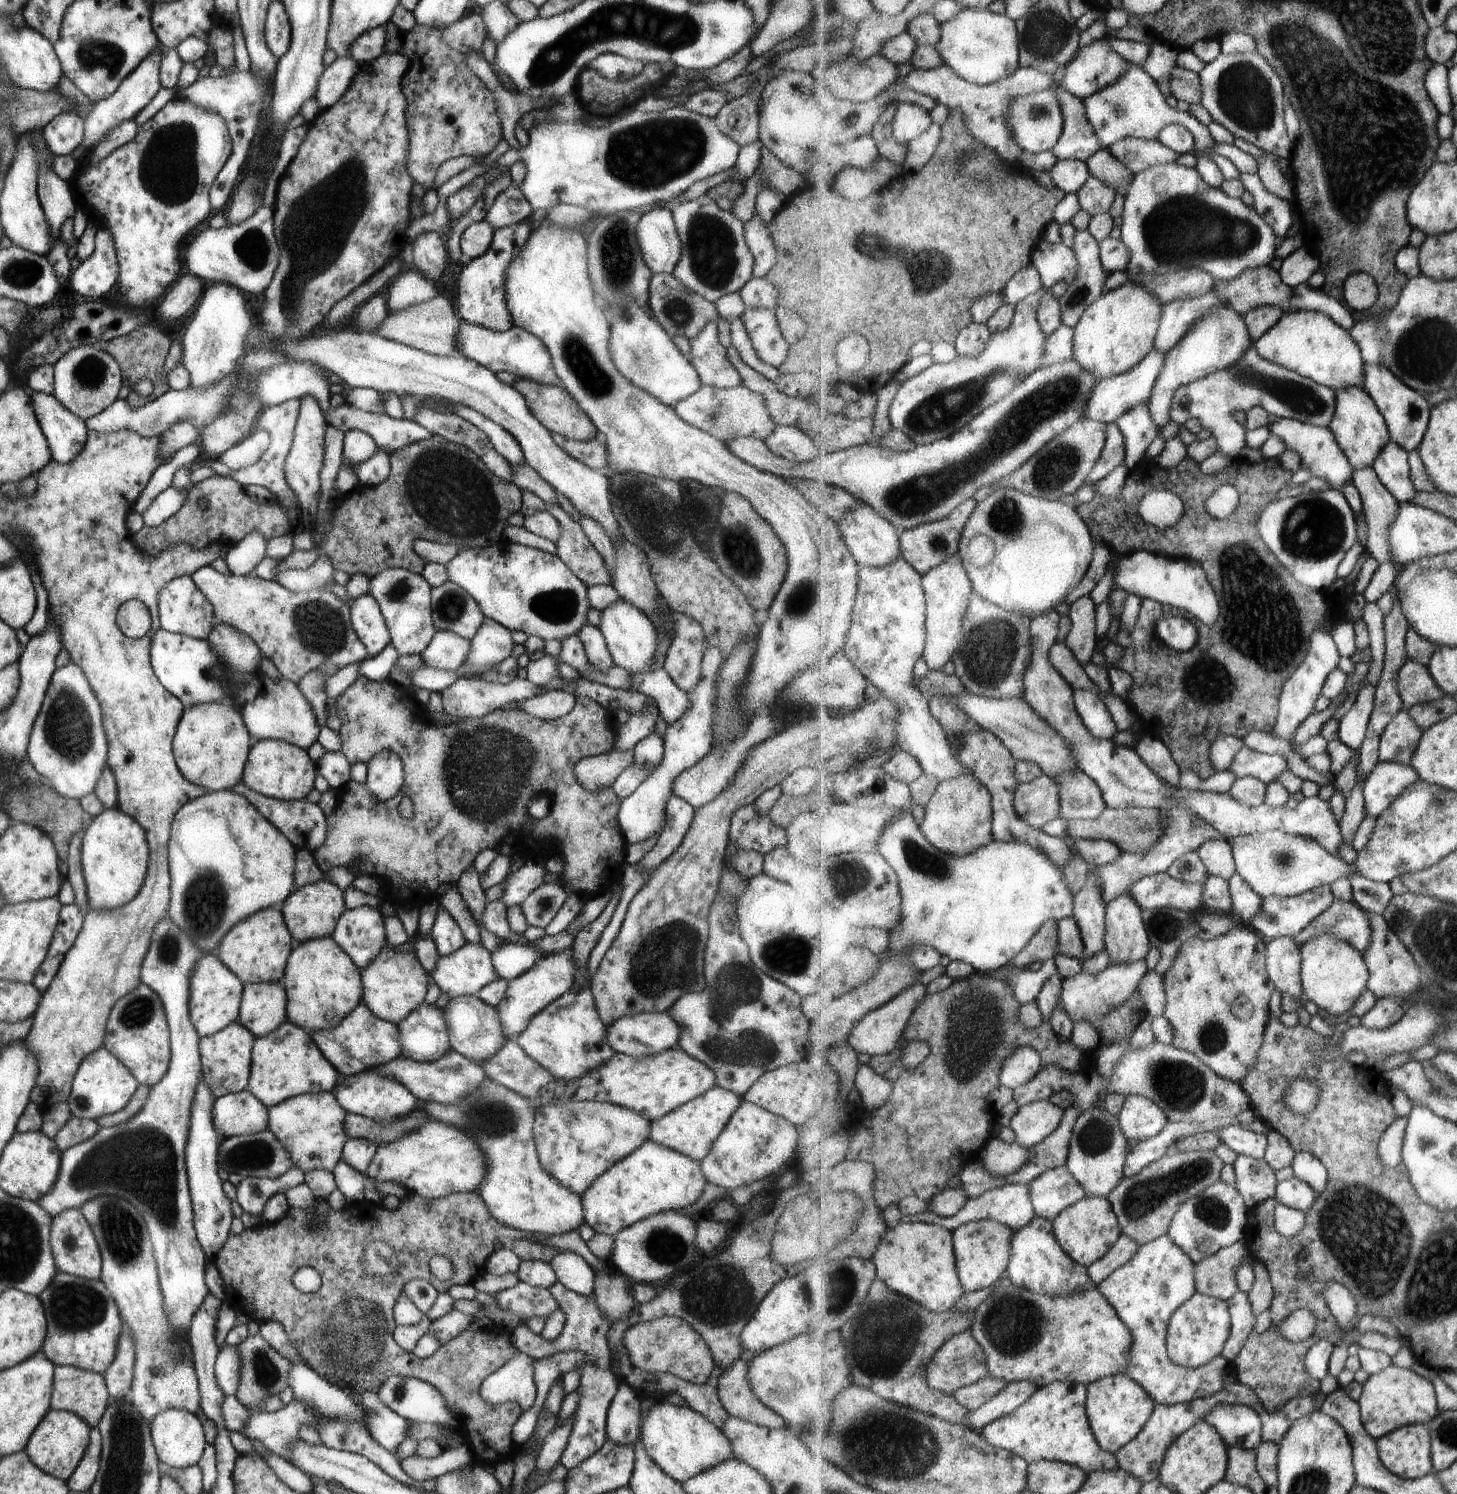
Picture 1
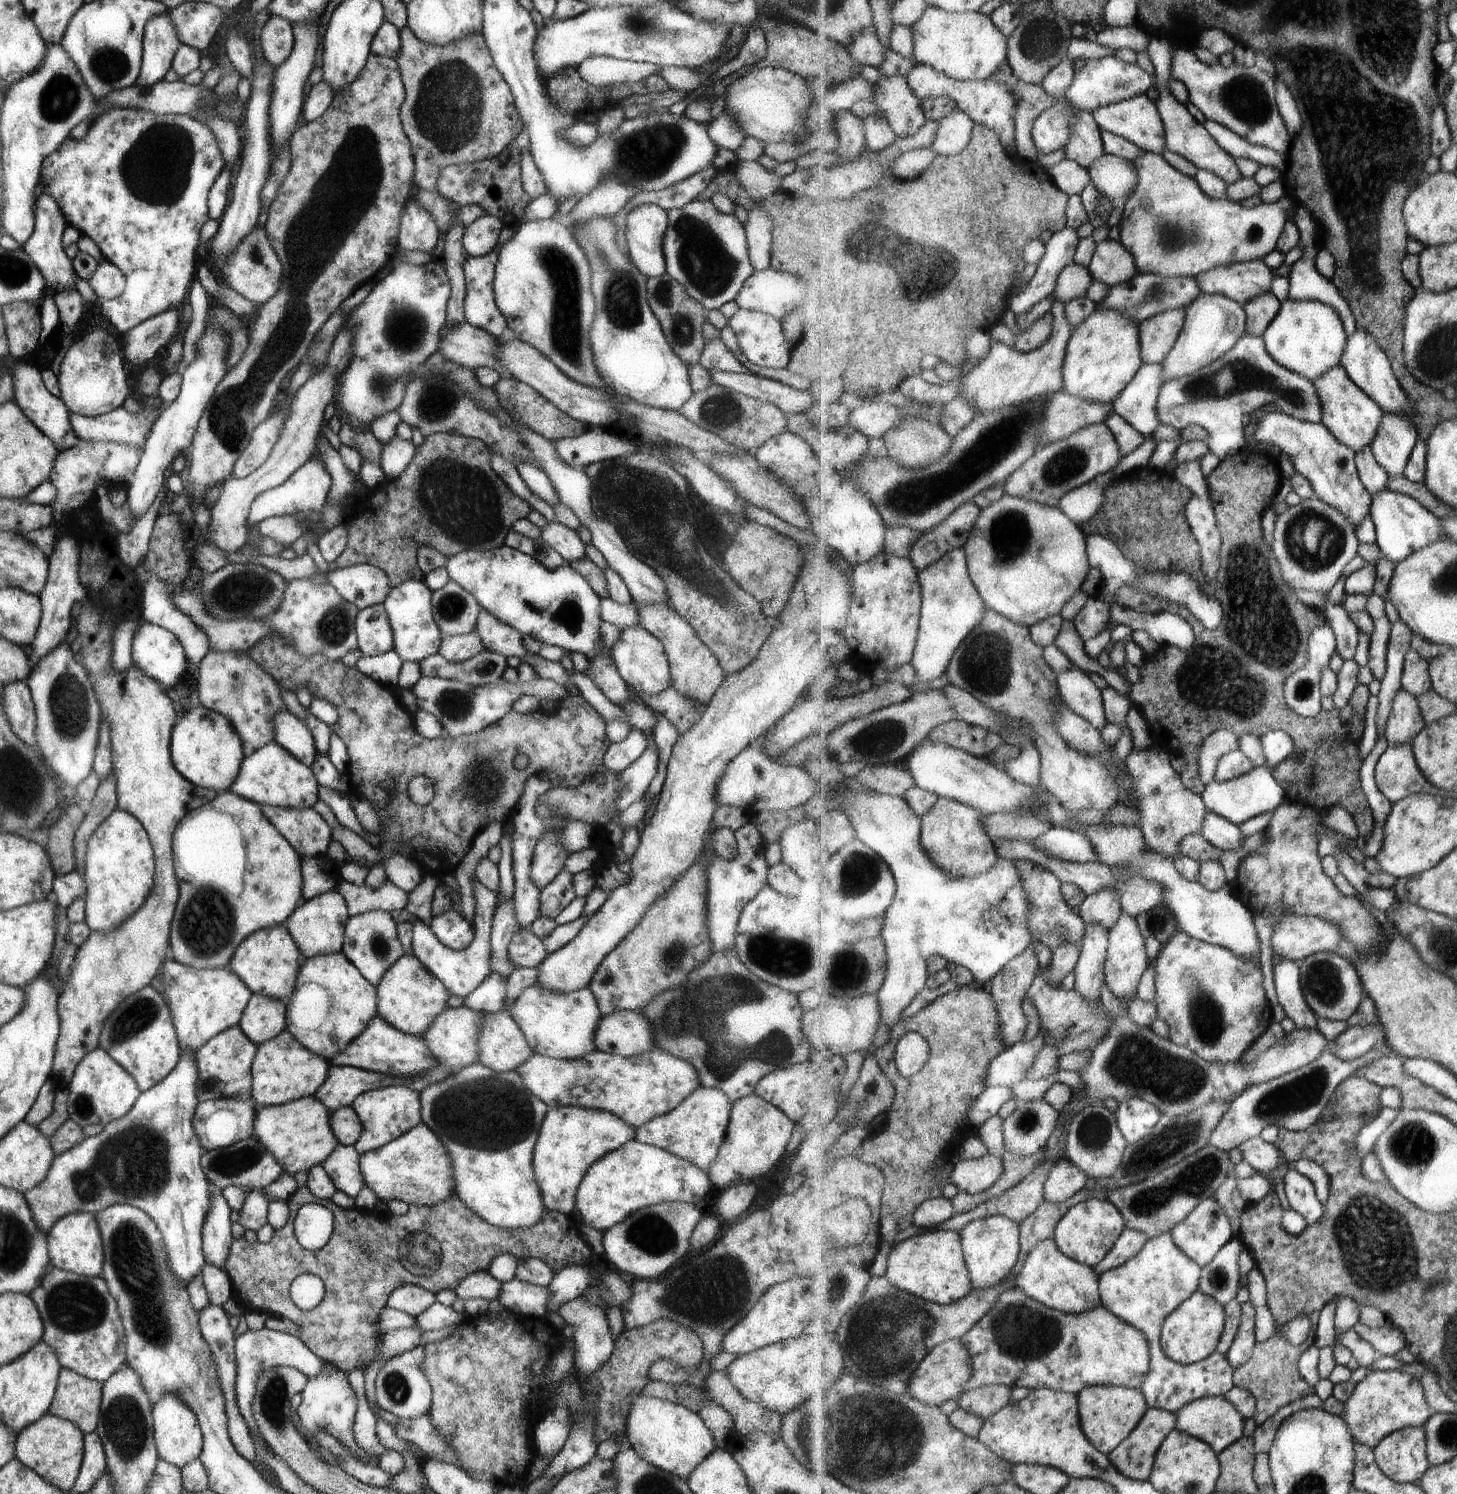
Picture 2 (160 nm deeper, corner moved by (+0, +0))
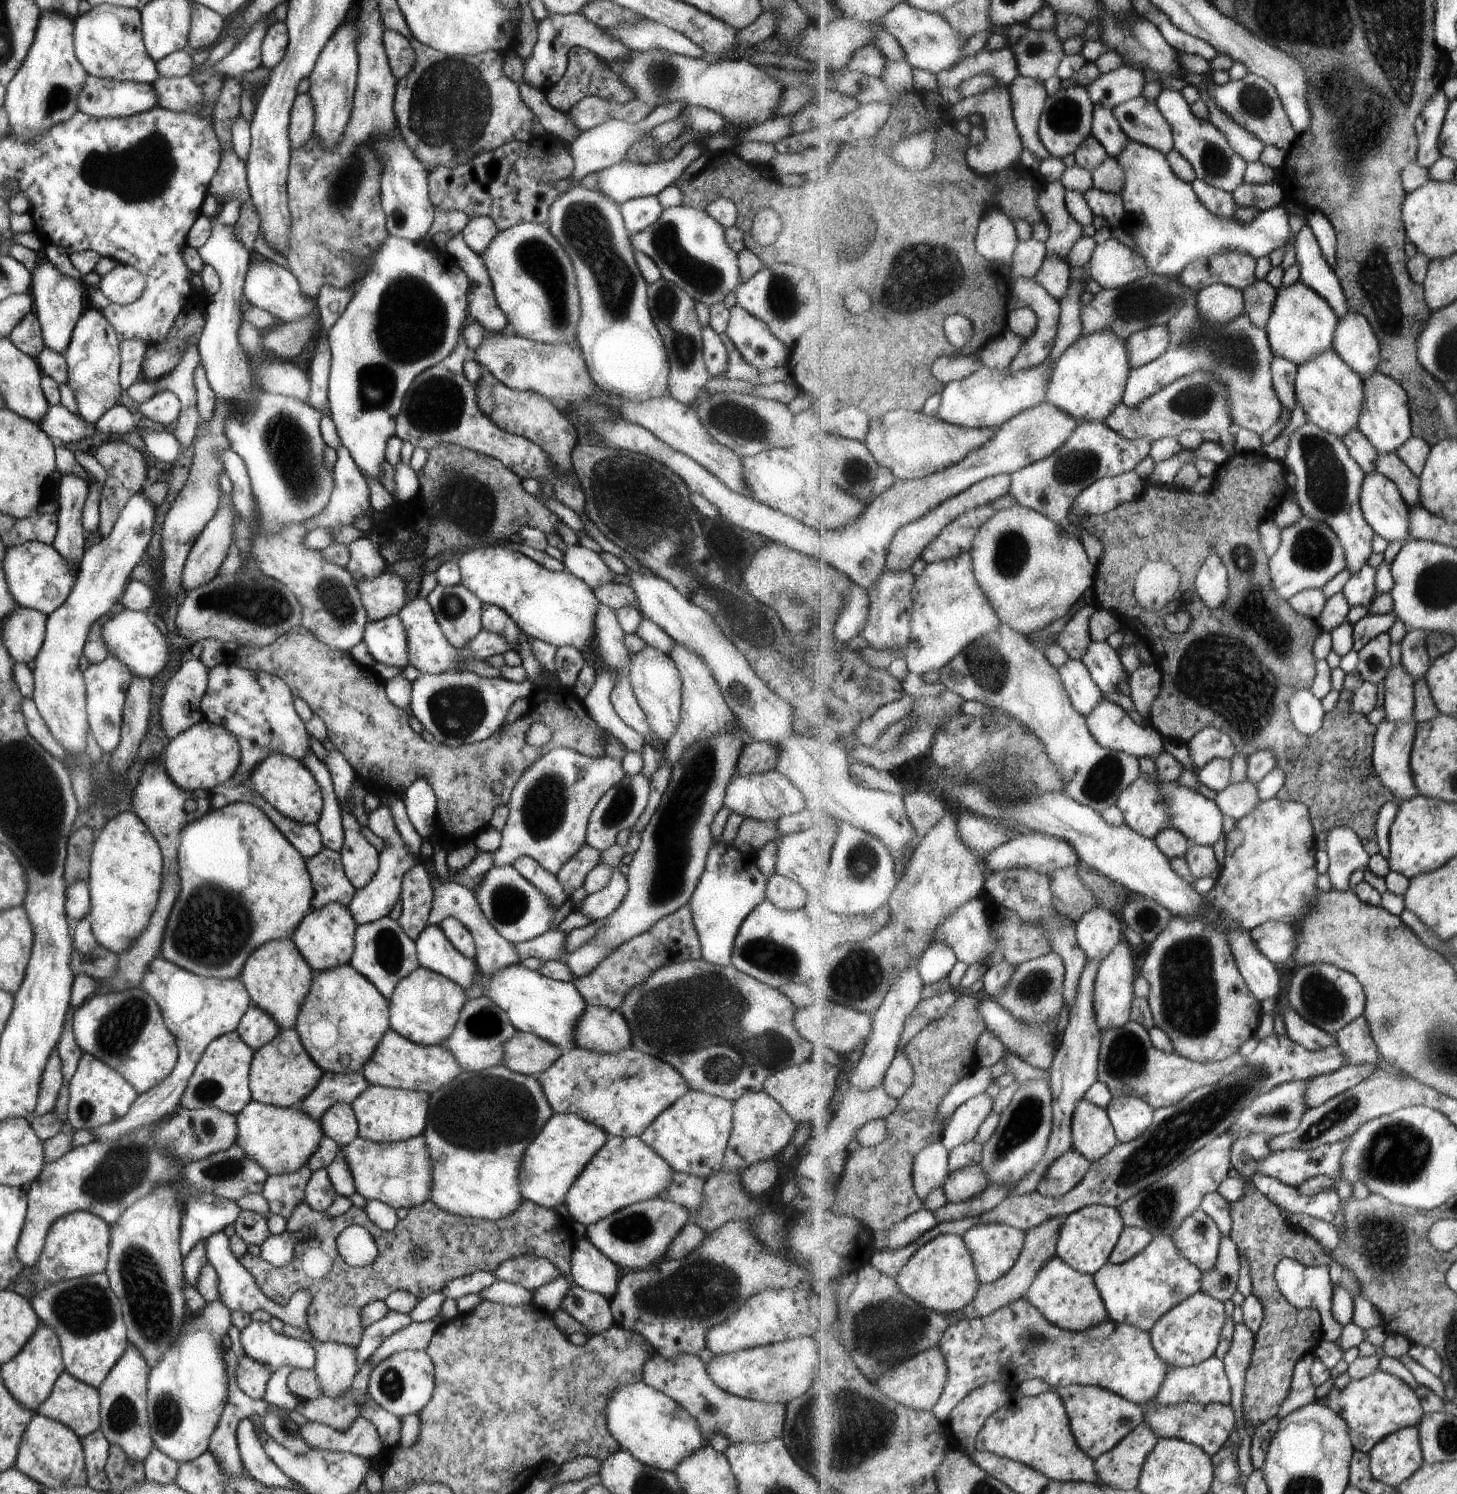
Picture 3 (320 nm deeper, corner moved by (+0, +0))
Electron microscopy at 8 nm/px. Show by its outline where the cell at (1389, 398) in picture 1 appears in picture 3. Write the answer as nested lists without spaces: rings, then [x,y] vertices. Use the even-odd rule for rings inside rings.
[[[1351,310],[1339,317],[1334,349],[1363,379],[1381,371],[1378,368],[1381,362],[1378,336],[1363,313]]]

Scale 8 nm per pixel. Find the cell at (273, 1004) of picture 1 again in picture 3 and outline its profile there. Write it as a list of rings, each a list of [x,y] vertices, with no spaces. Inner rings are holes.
[[[251,1004],[241,1015],[236,1031],[240,1039],[255,1050],[269,1042],[279,1032],[279,1027],[265,1011]]]

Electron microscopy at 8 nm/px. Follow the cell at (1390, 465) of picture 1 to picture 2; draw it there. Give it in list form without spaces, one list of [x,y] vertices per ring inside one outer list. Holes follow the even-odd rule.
[[[1384,412],[1371,447],[1379,464],[1394,477],[1404,474],[1410,454],[1419,441],[1416,424],[1409,417]]]

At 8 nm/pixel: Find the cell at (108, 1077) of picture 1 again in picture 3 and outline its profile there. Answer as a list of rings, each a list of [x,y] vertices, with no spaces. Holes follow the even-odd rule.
[[[82,1053],[77,1066],[67,1081],[68,1099],[65,1101],[66,1126],[72,1130],[94,1129],[110,1123],[126,1114],[127,1109],[138,1095],[134,1088],[116,1071],[103,1062]]]

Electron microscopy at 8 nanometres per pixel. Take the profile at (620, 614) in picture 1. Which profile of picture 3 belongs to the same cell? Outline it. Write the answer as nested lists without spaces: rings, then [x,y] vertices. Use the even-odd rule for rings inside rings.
[[[645,645],[631,655],[631,660],[628,661],[628,679],[650,731],[659,741],[666,743],[674,734],[680,717],[681,681],[677,667],[666,654]]]

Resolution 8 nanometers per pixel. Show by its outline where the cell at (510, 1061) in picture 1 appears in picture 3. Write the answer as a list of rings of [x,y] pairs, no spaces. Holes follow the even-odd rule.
[[[577,1046],[561,1053],[544,1071],[533,1074],[542,1086],[554,1113],[571,1113],[581,1120],[603,1129],[608,1136],[638,1137],[643,1129],[686,1089],[683,1077],[666,1062],[645,1054],[632,1046],[614,1053],[600,1053]]]

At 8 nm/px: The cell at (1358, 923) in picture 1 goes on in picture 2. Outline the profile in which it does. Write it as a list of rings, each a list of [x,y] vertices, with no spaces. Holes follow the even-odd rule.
[[[1287,915],[1275,925],[1271,941],[1273,957],[1274,960],[1285,959],[1297,963],[1321,951],[1339,954],[1339,942],[1343,937],[1345,939],[1342,930],[1326,920],[1312,916]]]

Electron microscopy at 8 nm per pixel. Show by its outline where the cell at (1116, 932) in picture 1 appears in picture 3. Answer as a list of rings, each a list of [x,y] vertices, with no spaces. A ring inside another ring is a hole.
[[[1119,942],[1100,964],[1094,988],[1094,1013],[1100,1031],[1123,1028],[1130,1021],[1130,1012],[1134,1003],[1135,962],[1131,956],[1129,943]]]

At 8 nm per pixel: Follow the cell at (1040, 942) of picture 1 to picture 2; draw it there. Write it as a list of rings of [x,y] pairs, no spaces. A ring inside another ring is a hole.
[[[1033,939],[1033,944],[1020,954],[1016,956],[997,976],[994,976],[993,979],[990,980],[988,984],[988,989],[990,993],[994,996],[996,1007],[999,1011],[1000,1016],[1000,1038],[1002,1042],[1007,1047],[1012,1047],[1013,1045],[1021,1043],[1023,1040],[1023,1036],[1025,1036],[1025,1030],[1027,1030],[1027,1024],[1029,1024],[1029,1019],[1025,1016],[1025,1011],[1023,1010],[1022,1003],[1027,996],[1028,991],[1032,987],[1033,982],[1035,982],[1035,978],[1038,977],[1039,973],[1041,973],[1042,966],[1040,960],[1038,959],[1038,954],[1036,953],[1036,949],[1034,948],[1034,942],[1037,941]]]

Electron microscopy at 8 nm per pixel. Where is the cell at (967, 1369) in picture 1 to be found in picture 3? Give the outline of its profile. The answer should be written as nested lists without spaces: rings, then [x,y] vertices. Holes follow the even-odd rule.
[[[935,1347],[925,1352],[916,1354],[904,1363],[890,1368],[881,1373],[878,1379],[871,1382],[883,1391],[891,1400],[916,1411],[931,1411],[942,1397],[943,1389],[946,1387],[949,1369],[946,1357]]]

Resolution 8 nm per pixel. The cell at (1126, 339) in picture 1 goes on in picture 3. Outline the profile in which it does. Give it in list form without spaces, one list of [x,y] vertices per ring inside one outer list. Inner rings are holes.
[[[1113,331],[1095,332],[1093,335],[1081,337],[1056,362],[1046,401],[1071,415],[1079,424],[1091,421],[1105,423],[1118,404],[1123,402],[1132,370],[1126,341]]]

